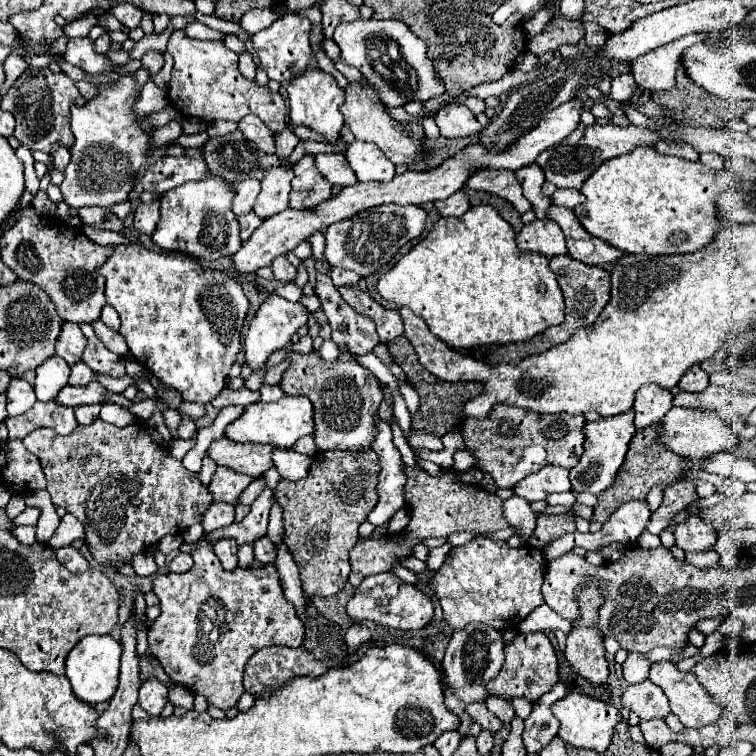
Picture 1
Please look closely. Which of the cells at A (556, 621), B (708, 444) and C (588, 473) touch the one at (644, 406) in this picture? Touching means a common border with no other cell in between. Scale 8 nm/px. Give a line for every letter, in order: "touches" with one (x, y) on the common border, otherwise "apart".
A: apart
B: touches (664, 414)
C: touches (634, 418)

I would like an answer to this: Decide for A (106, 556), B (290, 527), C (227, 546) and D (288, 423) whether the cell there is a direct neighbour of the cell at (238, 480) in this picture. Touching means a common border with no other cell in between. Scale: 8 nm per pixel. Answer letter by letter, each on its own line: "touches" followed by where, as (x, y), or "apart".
A: touches (210, 494)
B: apart
C: apart
D: apart

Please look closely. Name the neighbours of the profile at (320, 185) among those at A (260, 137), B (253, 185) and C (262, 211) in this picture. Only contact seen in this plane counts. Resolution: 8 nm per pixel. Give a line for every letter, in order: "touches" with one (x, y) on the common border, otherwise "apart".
A: apart
B: apart
C: touches (290, 185)

